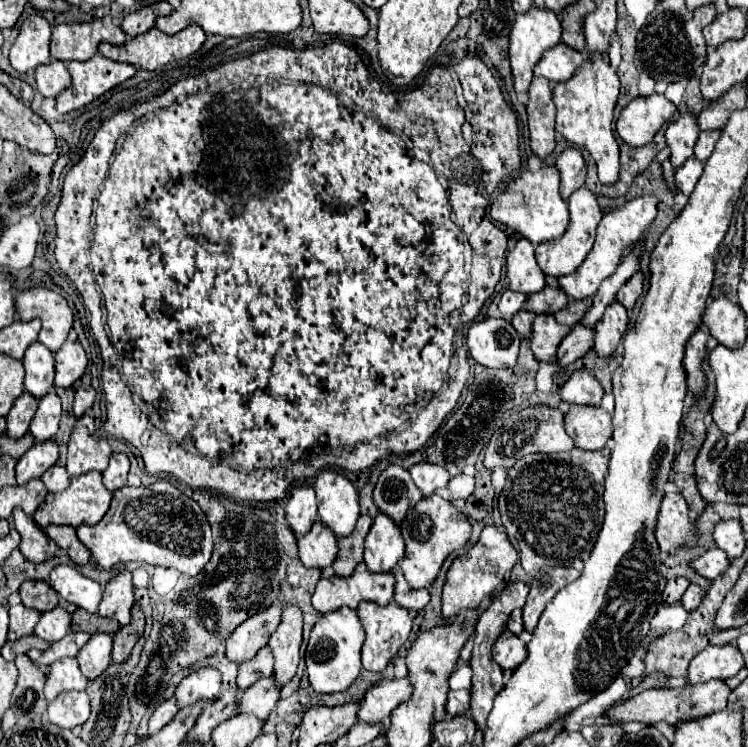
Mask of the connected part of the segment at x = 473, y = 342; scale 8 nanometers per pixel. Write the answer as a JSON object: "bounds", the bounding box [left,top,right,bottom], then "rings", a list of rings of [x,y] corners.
{"bounds":[467,318,521,368],"rings":[[[485,318],[471,324],[467,348],[471,358],[485,368],[513,368],[517,364],[521,338],[503,318]]]}

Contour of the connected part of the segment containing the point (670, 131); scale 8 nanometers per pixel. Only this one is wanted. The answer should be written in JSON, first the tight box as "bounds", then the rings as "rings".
{"bounds":[665,114,699,168],"rings":[[[693,114],[679,116],[667,128],[665,140],[667,140],[667,148],[671,152],[669,160],[671,160],[673,168],[683,166],[683,162],[693,156],[693,148],[697,144],[697,136],[699,136],[699,128],[697,128],[697,118]]]}

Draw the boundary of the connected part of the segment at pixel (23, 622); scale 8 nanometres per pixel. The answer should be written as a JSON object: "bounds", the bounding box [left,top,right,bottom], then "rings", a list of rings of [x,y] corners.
{"bounds":[9,604,41,642],"rings":[[[23,604],[11,606],[9,608],[9,618],[11,618],[11,624],[9,624],[9,640],[13,642],[13,640],[19,640],[23,636],[33,634],[33,628],[39,622],[39,616],[41,614],[37,610],[25,608]]]}

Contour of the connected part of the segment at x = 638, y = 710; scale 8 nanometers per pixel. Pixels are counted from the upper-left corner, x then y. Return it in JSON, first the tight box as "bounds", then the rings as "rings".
{"bounds":[607,680,731,726],"rings":[[[709,680],[707,684],[689,684],[685,688],[655,688],[641,692],[633,696],[631,700],[625,700],[623,704],[617,704],[609,708],[607,718],[613,722],[643,722],[643,724],[657,724],[657,722],[667,722],[671,726],[677,726],[679,722],[689,722],[697,720],[703,716],[709,716],[713,712],[719,712],[727,706],[727,696],[731,694],[731,688],[723,680]]]}

